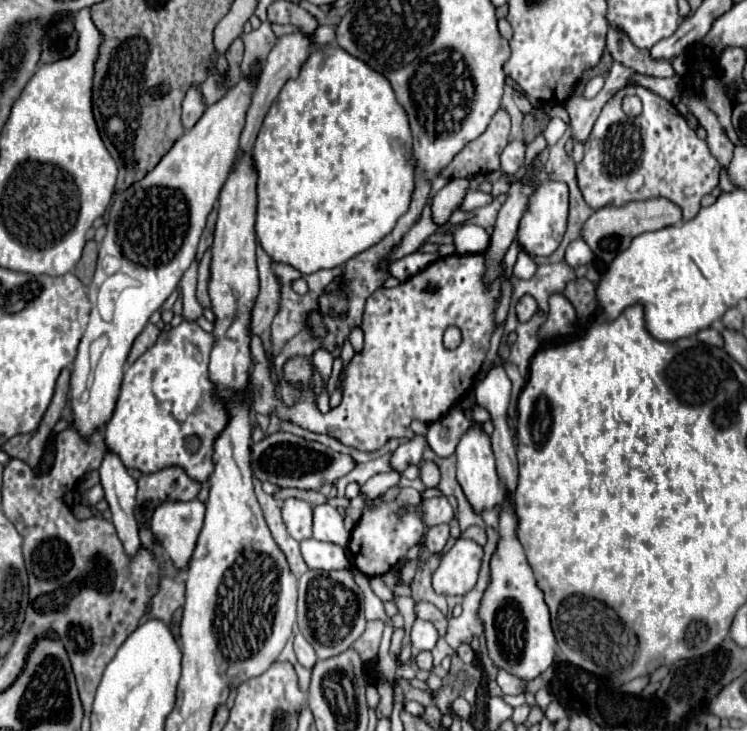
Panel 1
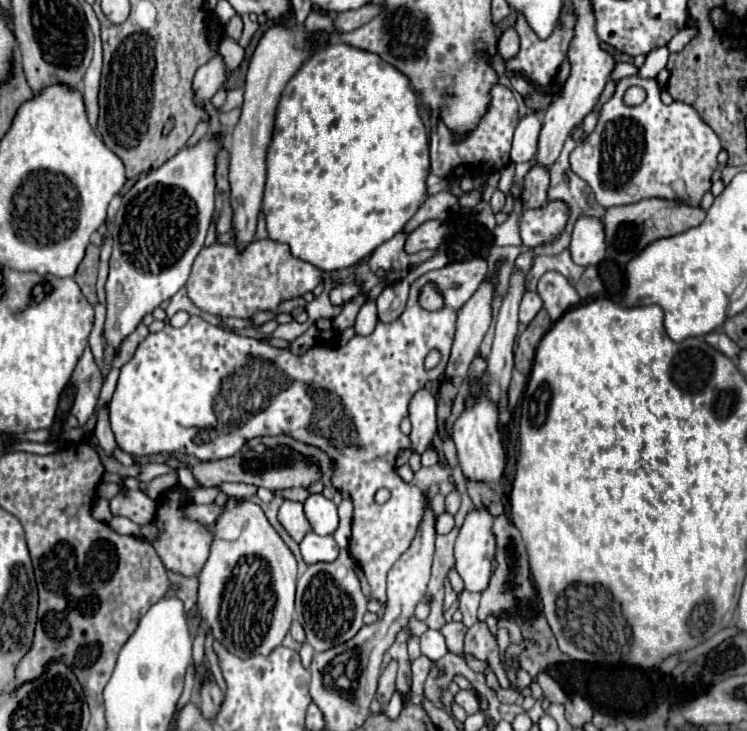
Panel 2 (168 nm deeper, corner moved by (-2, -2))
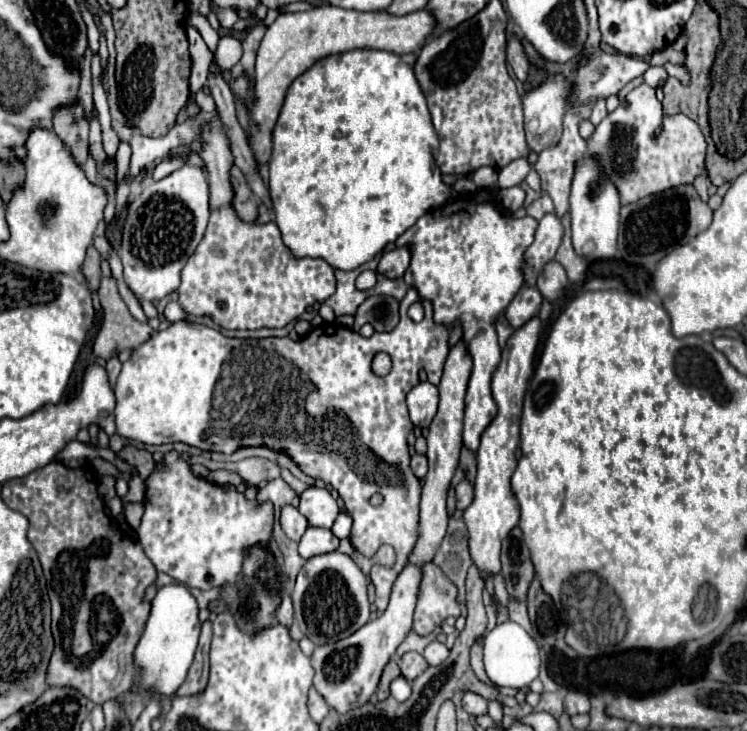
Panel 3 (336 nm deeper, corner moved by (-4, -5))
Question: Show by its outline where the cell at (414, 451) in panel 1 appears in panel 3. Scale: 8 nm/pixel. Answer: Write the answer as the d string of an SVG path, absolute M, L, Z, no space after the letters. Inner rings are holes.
M421 382L417 384L409 394L407 394L407 408L409 408L409 418L415 428L427 430L435 412L437 412L437 386L431 382Z

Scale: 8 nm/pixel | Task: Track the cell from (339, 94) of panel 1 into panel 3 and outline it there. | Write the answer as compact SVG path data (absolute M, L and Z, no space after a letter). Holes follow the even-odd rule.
M363 48L315 62L289 86L273 130L269 196L285 246L297 258L323 258L335 270L355 270L373 260L419 216L457 198L457 192L443 184L435 164L433 150L437 144L427 100L413 68L401 62L397 54Z

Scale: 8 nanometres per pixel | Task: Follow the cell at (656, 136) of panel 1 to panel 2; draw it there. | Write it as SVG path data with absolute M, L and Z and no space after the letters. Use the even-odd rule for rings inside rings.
M635 75L635 77L621 79L617 83L617 91L613 99L601 107L601 117L599 117L597 127L593 129L591 135L587 135L583 143L579 143L571 151L569 163L571 163L571 171L591 185L599 205L603 207L629 205L629 203L637 203L649 197L663 197L663 199L683 201L687 205L699 205L703 193L711 189L711 175L719 167L717 163L719 151L721 151L719 137L699 117L699 113L691 105L681 103L681 101L673 101L671 105L661 103L657 81ZM633 85L643 87L647 91L647 97L641 105L629 107L623 103L623 95Z

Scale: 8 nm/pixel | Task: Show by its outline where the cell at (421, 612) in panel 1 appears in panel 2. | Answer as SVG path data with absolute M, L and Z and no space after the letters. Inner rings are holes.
M447 623L443 629L441 629L443 637L447 639L447 649L459 657L463 657L463 639L465 639L465 633L467 633L467 627L463 623Z

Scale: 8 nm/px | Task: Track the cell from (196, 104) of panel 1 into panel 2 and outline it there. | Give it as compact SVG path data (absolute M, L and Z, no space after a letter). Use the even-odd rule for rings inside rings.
M217 53L195 73L195 79L193 79L195 101L201 105L201 101L211 99L223 87L225 79L227 79L227 67L221 53Z

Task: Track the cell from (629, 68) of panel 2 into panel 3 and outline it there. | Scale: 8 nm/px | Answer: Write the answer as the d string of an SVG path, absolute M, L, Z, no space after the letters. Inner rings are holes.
M653 66L653 68L649 68L649 70L643 74L643 78L645 78L645 82L647 82L651 88L661 88L661 86L665 84L665 80L667 80L667 72L665 72L663 66Z

